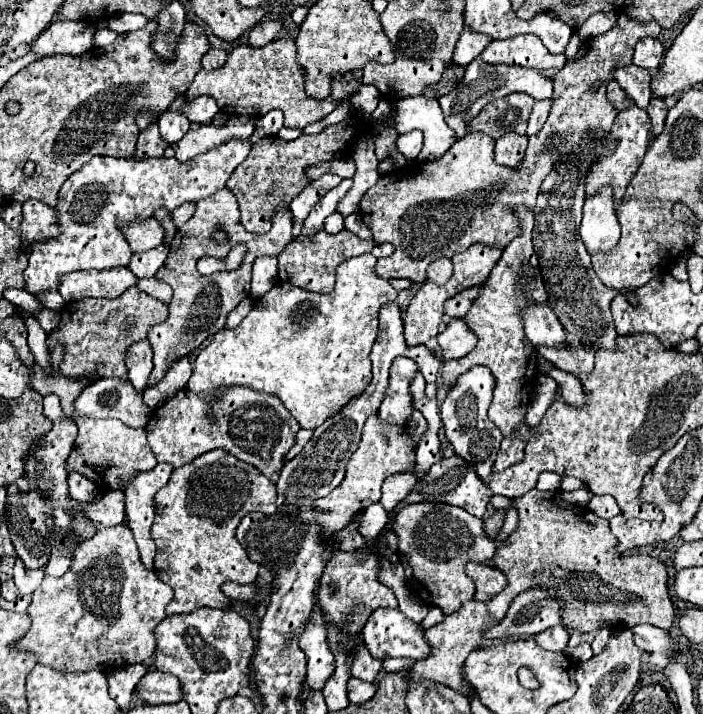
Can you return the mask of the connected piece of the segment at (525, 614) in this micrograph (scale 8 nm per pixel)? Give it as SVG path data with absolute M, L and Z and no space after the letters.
M547 587L523 591L511 603L505 619L485 633L485 639L505 639L519 635L537 635L555 625L561 625L563 603L549 597Z

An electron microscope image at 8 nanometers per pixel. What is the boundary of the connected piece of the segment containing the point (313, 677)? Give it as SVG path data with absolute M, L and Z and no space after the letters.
M315 609L313 617L309 619L309 625L299 639L299 645L307 655L307 685L321 691L335 671L335 655L327 645L327 627L319 609Z

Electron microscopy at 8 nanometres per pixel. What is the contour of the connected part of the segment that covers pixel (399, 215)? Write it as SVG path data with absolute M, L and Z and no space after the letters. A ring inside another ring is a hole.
M621 13L611 31L583 41L579 53L555 75L555 103L549 119L539 133L529 137L525 157L517 167L497 165L493 161L493 139L483 133L469 133L441 159L424 163L423 169L403 167L387 177L379 177L379 183L363 195L359 205L359 215L373 231L375 243L391 241L395 247L391 257L377 261L377 275L385 279L405 277L413 283L423 283L425 269L439 257L463 253L471 243L503 249L507 241L515 239L519 235L515 207L527 205L533 211L549 169L553 169L555 161L561 161L563 155L579 153L575 141L583 141L583 131L589 131L591 141L597 141L611 131L611 121L617 117L617 111L607 103L606 86L613 81L617 68L631 63L637 41L647 35L659 37L659 33L661 27L655 21L641 25ZM453 173L461 173L461 195Z

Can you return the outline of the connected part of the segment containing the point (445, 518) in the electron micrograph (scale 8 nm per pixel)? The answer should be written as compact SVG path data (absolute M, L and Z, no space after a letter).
M411 503L395 515L393 531L399 537L399 559L417 599L439 605L449 615L475 597L475 583L467 577L465 565L469 561L491 565L491 557L495 557L495 543L483 533L483 519L447 503Z

